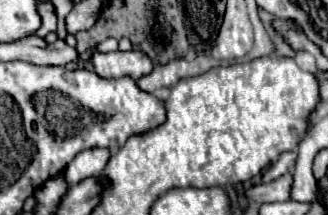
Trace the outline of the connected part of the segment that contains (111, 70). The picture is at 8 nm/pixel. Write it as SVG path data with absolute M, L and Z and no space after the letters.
M94 50L88 58L94 72L102 78L120 78L130 76L134 80L140 80L142 76L150 74L154 70L154 62L140 50L128 50L128 52L98 52Z

